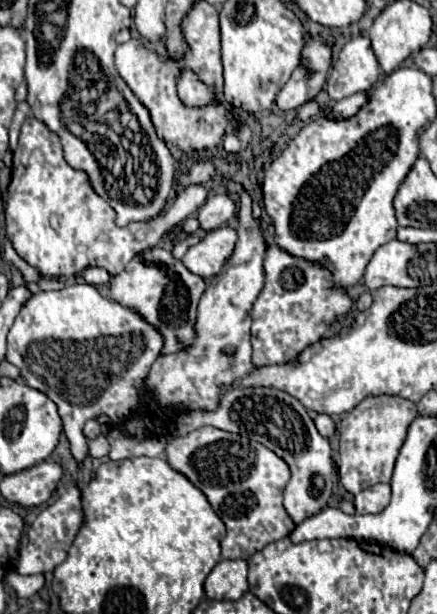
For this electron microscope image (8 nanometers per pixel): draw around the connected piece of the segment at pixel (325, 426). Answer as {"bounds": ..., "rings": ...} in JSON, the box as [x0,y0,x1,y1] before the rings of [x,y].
{"bounds":[313,415,335,437],"rings":[[[317,415],[313,421],[315,421],[317,431],[319,431],[323,437],[331,437],[331,435],[333,435],[335,423],[333,423],[333,419],[331,419],[329,415]]]}

